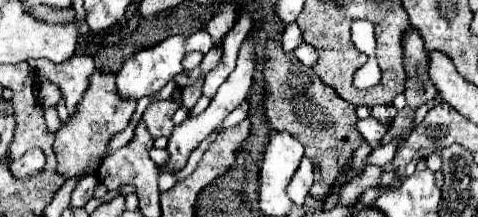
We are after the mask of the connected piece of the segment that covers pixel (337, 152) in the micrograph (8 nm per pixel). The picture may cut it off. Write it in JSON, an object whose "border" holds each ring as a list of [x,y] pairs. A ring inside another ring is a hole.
{"border":[[[275,40],[267,42],[267,60],[265,60],[265,108],[269,126],[275,130],[289,132],[305,146],[305,156],[315,164],[315,184],[311,186],[313,198],[325,198],[331,194],[341,168],[349,164],[349,156],[357,150],[363,136],[357,130],[355,106],[337,96],[337,92],[323,84],[313,68],[303,66],[293,54],[285,54],[281,44]],[[319,184],[327,188],[319,188]]]}

